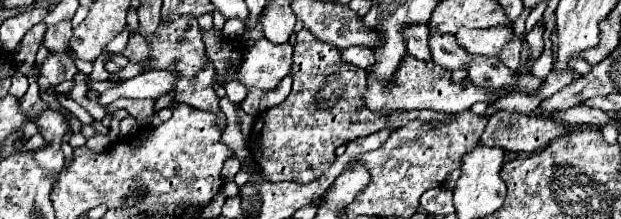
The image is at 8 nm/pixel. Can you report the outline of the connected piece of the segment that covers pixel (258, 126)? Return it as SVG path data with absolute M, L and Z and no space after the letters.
M307 29L297 33L293 51L293 89L289 97L255 117L247 147L257 163L257 179L263 181L295 181L311 183L323 175L323 167L335 161L335 149L357 137L371 135L381 127L397 129L411 119L449 121L451 115L437 111L393 111L393 115L377 115L365 107L365 71L341 61L339 49L317 41Z

